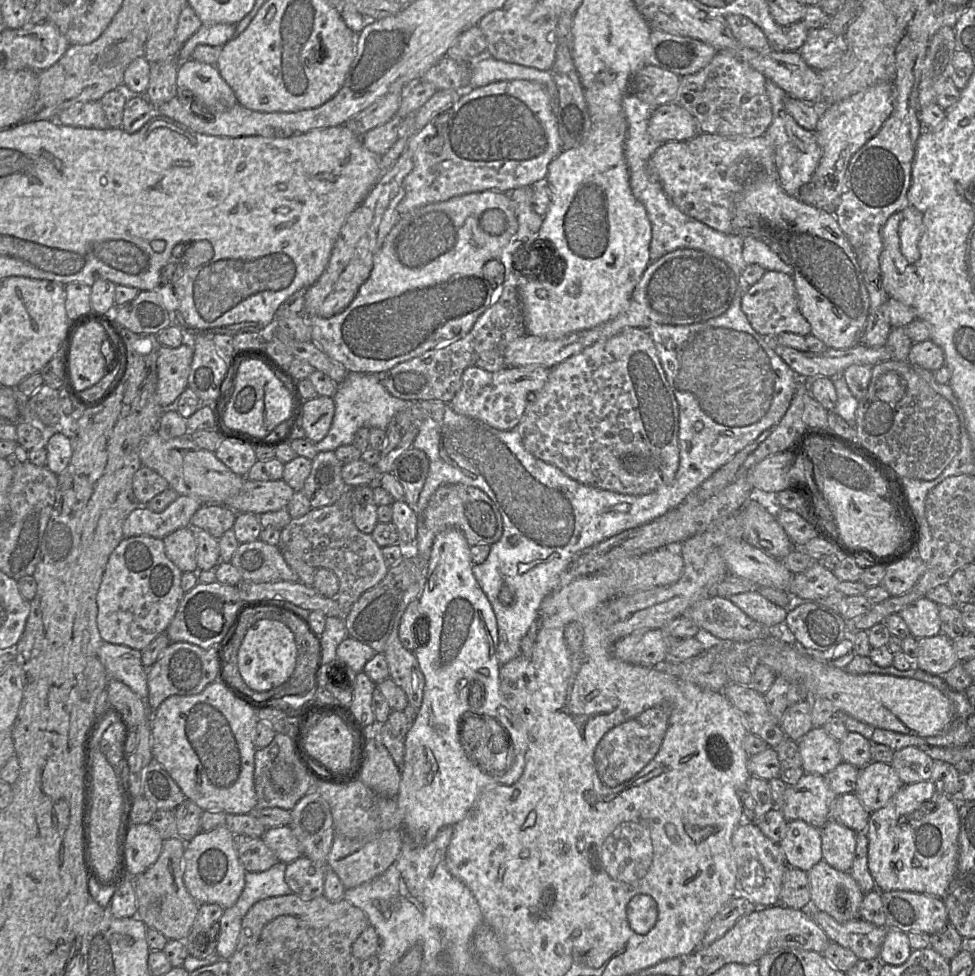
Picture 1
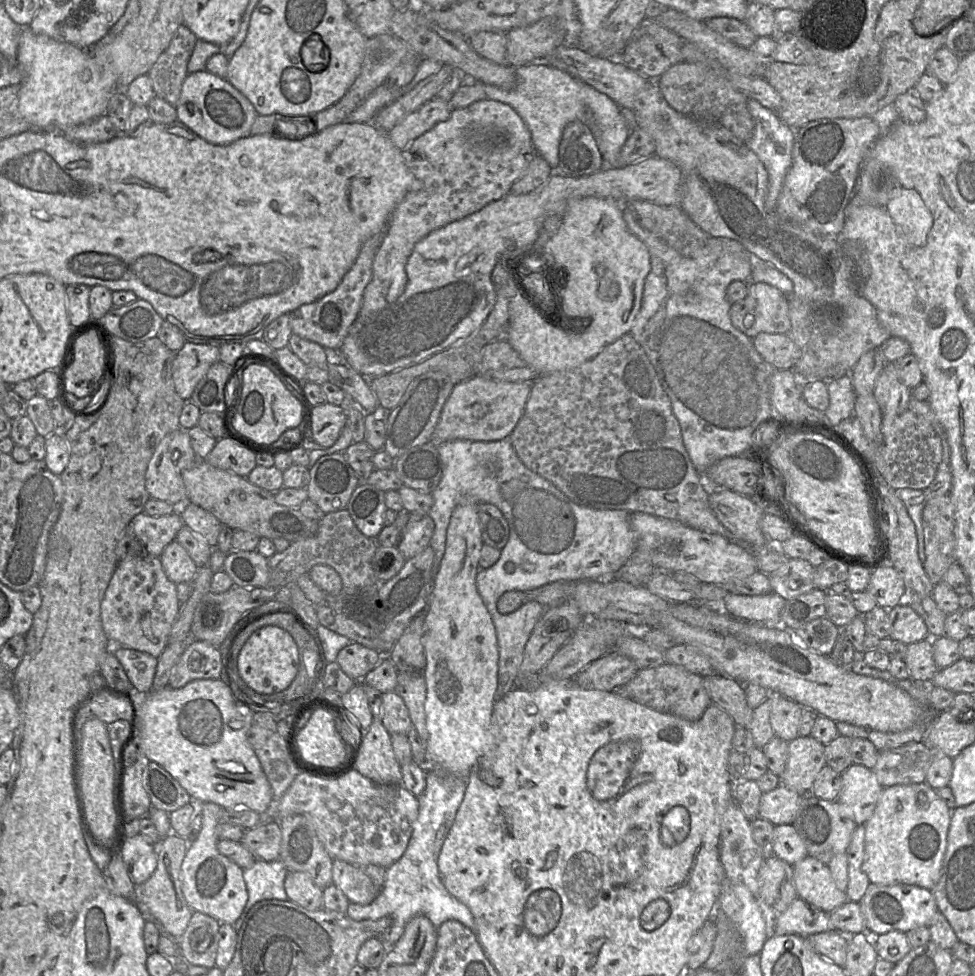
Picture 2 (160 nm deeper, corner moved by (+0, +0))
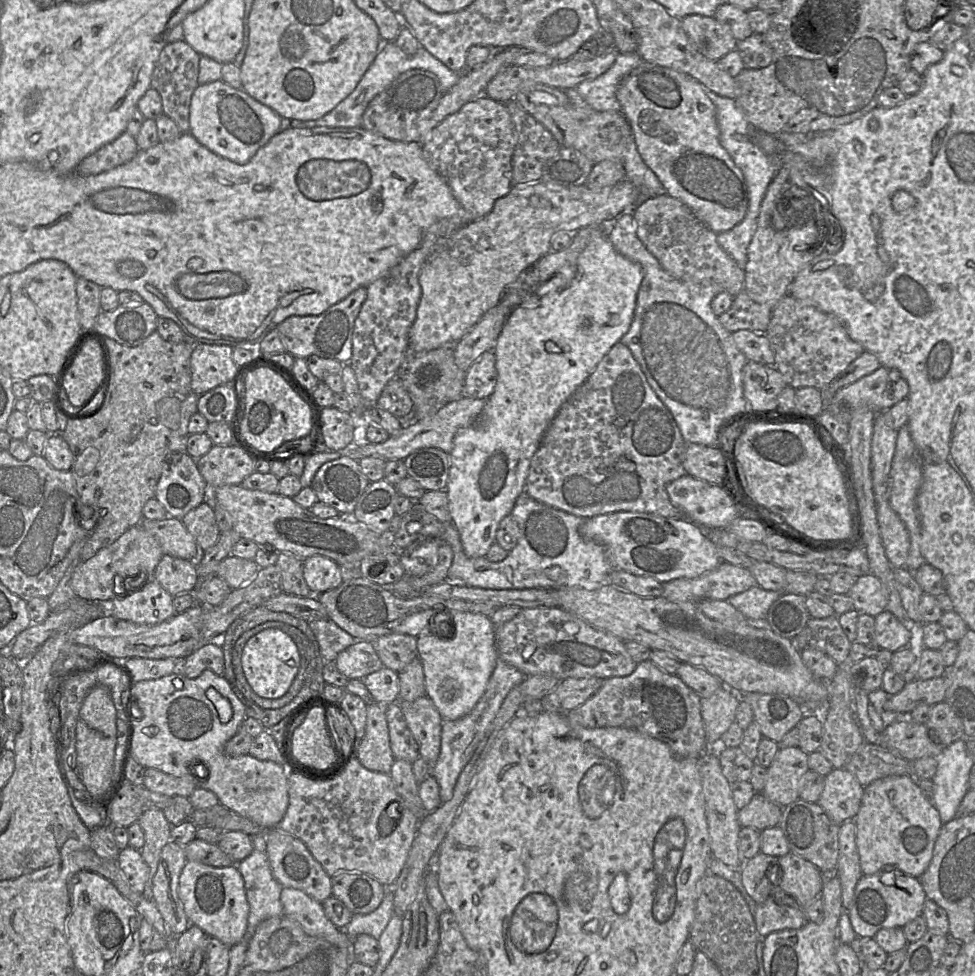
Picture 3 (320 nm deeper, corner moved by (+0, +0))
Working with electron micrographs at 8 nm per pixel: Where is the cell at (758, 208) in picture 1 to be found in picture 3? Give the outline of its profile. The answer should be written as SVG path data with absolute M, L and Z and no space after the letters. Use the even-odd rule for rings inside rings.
M642 59L642 63L620 83L616 97L621 113L632 129L640 157L656 175L666 195L681 201L714 233L728 231L740 223L748 208L746 181L720 144L716 109L704 86L691 75Z

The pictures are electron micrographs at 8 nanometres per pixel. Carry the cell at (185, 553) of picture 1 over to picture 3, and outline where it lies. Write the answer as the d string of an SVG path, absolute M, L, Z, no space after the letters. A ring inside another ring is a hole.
M164 554L155 572L155 579L173 597L181 593L194 593L199 586L195 561Z

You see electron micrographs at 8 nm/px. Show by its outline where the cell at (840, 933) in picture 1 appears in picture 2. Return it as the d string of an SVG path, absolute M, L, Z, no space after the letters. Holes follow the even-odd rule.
M797 897L783 913L776 915L773 933L810 936L820 932L836 931L828 914Z

